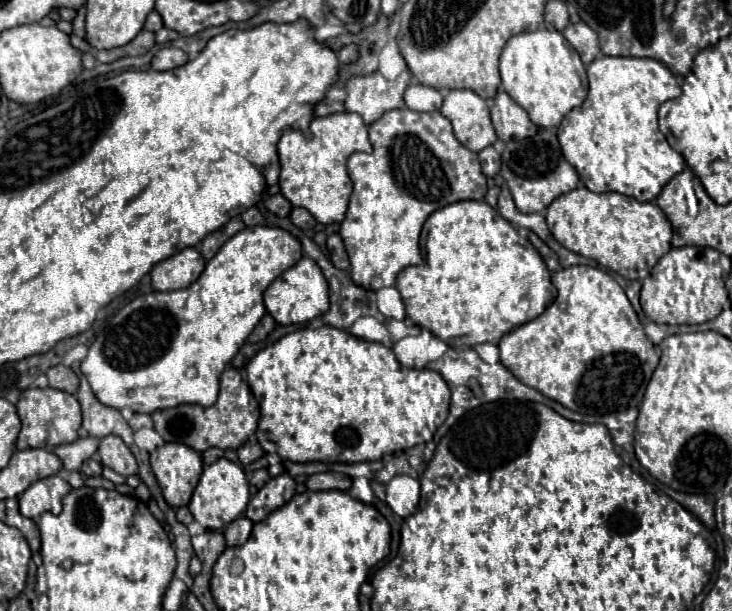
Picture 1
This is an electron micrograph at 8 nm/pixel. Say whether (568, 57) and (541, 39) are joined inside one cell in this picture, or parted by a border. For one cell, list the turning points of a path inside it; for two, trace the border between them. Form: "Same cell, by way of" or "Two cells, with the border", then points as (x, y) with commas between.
Same cell, by way of (554, 39)

